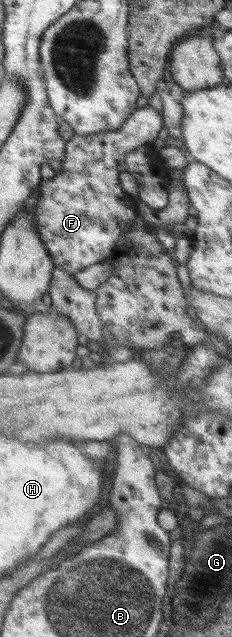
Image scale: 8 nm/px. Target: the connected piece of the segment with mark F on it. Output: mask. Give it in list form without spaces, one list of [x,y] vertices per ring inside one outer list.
[[[148,104],[134,112],[120,129],[107,132],[98,132],[94,135],[73,135],[66,146],[66,155],[61,159],[61,172],[54,177],[42,181],[37,198],[37,210],[35,210],[35,227],[39,229],[42,243],[46,245],[47,252],[51,254],[55,262],[55,268],[75,274],[84,268],[109,257],[118,240],[122,239],[125,231],[131,230],[135,216],[135,208],[127,206],[127,200],[121,198],[125,194],[119,184],[119,172],[117,164],[126,160],[126,154],[136,148],[153,141],[158,132],[165,126],[161,113]]]

